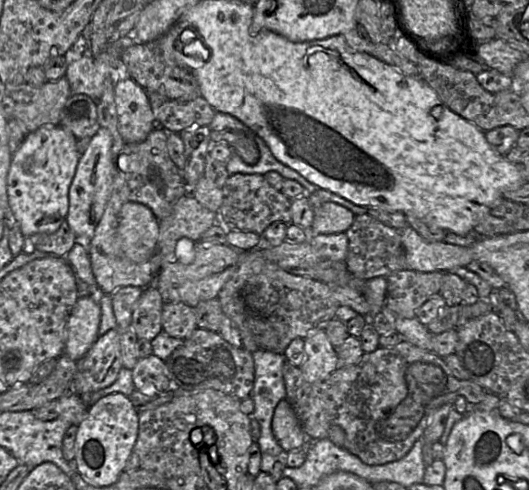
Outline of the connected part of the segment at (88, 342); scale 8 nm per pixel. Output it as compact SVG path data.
M89 296L78 297L67 320L63 354L73 361L82 359L99 337L100 320L100 304Z

